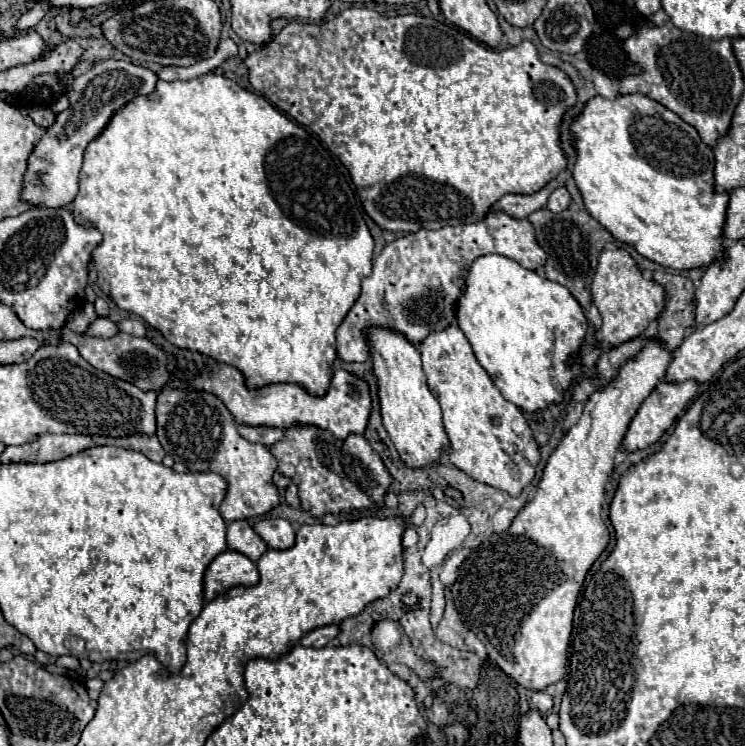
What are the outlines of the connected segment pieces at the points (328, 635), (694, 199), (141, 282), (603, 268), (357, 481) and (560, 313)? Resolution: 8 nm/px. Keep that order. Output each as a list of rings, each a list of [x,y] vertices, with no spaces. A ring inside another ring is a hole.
[[[323,626],[323,628],[315,628],[313,632],[309,632],[307,636],[303,636],[303,640],[299,642],[301,646],[313,646],[313,648],[323,648],[327,646],[337,634],[339,634],[339,626]]]
[[[623,94],[615,100],[603,98],[603,96],[595,96],[593,100],[589,100],[585,104],[583,114],[575,120],[575,124],[571,126],[571,134],[575,138],[575,146],[577,146],[577,162],[575,162],[575,170],[573,170],[573,178],[577,182],[577,188],[583,194],[583,202],[587,212],[601,222],[617,240],[625,242],[625,244],[633,244],[635,250],[665,266],[665,268],[675,268],[675,270],[693,270],[693,268],[705,268],[709,264],[713,264],[715,260],[723,260],[725,256],[725,246],[723,246],[723,226],[725,226],[725,218],[727,218],[727,202],[729,202],[729,192],[715,192],[715,180],[713,180],[713,170],[715,170],[715,156],[713,150],[699,138],[697,130],[687,124],[685,120],[681,120],[677,114],[673,114],[671,110],[667,110],[665,106],[661,106],[659,102],[643,96],[643,94]]]
[[[209,72],[189,82],[159,80],[151,96],[139,96],[109,120],[99,140],[93,140],[85,150],[83,168],[79,172],[79,194],[73,200],[73,216],[79,224],[95,226],[103,234],[101,246],[93,252],[93,262],[97,264],[101,290],[119,308],[141,316],[171,344],[235,366],[245,376],[247,388],[255,390],[267,384],[289,382],[301,386],[309,394],[325,396],[333,376],[331,368],[337,358],[335,330],[359,298],[361,278],[371,274],[375,248],[363,214],[349,204],[349,192],[351,182],[347,170],[327,148],[323,148],[315,134],[275,110],[263,96],[243,90],[223,74]]]
[[[611,248],[599,254],[599,266],[591,284],[591,294],[593,304],[603,318],[603,326],[597,330],[597,340],[601,346],[619,346],[627,340],[633,340],[635,336],[641,336],[649,322],[661,316],[667,298],[665,288],[653,280],[645,280],[637,262],[623,248]]]
[[[289,428],[285,438],[271,446],[271,454],[279,462],[277,472],[291,476],[293,484],[297,484],[303,510],[313,518],[323,518],[325,514],[353,514],[363,510],[379,512],[393,482],[381,456],[377,456],[363,436],[339,440],[321,428]]]
[[[489,254],[473,262],[467,276],[465,292],[459,300],[457,322],[467,336],[479,364],[491,376],[501,394],[525,412],[545,410],[551,404],[563,402],[571,382],[581,374],[581,366],[567,364],[567,360],[579,352],[579,346],[585,340],[589,328],[583,308],[565,286],[547,280],[539,272],[523,268],[511,258]]]

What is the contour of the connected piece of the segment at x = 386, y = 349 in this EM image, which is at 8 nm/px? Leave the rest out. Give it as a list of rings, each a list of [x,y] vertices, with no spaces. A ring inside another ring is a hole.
[[[369,328],[367,334],[379,386],[383,426],[389,432],[393,446],[409,468],[429,468],[441,464],[441,456],[449,448],[449,438],[441,422],[441,406],[427,388],[419,348],[413,346],[403,334],[387,328]]]

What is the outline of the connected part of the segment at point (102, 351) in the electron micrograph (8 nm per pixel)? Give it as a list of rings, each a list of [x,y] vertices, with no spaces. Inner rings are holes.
[[[63,328],[61,334],[63,334],[63,340],[75,344],[79,348],[79,354],[87,362],[91,362],[95,368],[99,368],[115,378],[131,380],[133,384],[137,384],[143,390],[163,390],[173,378],[171,372],[167,370],[169,356],[161,348],[157,348],[153,342],[149,342],[147,338],[137,338],[137,336],[119,332],[117,336],[103,340],[103,338],[93,338],[93,336],[85,336],[85,334],[75,334],[67,328]]]

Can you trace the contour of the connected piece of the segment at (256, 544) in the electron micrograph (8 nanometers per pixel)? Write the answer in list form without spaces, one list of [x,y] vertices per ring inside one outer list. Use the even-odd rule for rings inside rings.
[[[237,520],[227,524],[227,544],[229,550],[241,552],[253,562],[257,562],[269,548],[247,520]]]

